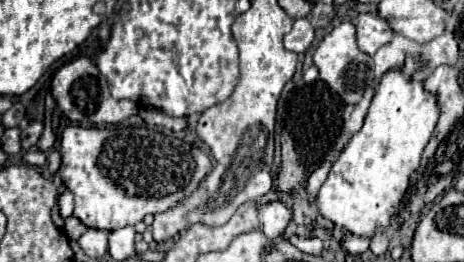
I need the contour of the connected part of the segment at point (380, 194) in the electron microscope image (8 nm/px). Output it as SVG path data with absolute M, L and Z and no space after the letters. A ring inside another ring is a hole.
M391 70L385 74L385 78L379 82L375 98L369 106L369 114L365 118L365 124L361 132L357 132L351 142L345 146L337 162L331 166L331 172L321 186L317 194L317 208L321 216L335 222L335 226L341 226L349 230L355 236L373 236L379 226L387 228L393 222L393 216L397 212L397 206L401 204L401 198L407 190L409 176L417 170L421 152L425 144L429 142L435 124L439 118L439 108L435 96L427 94L423 90L421 82L405 80L403 70Z

